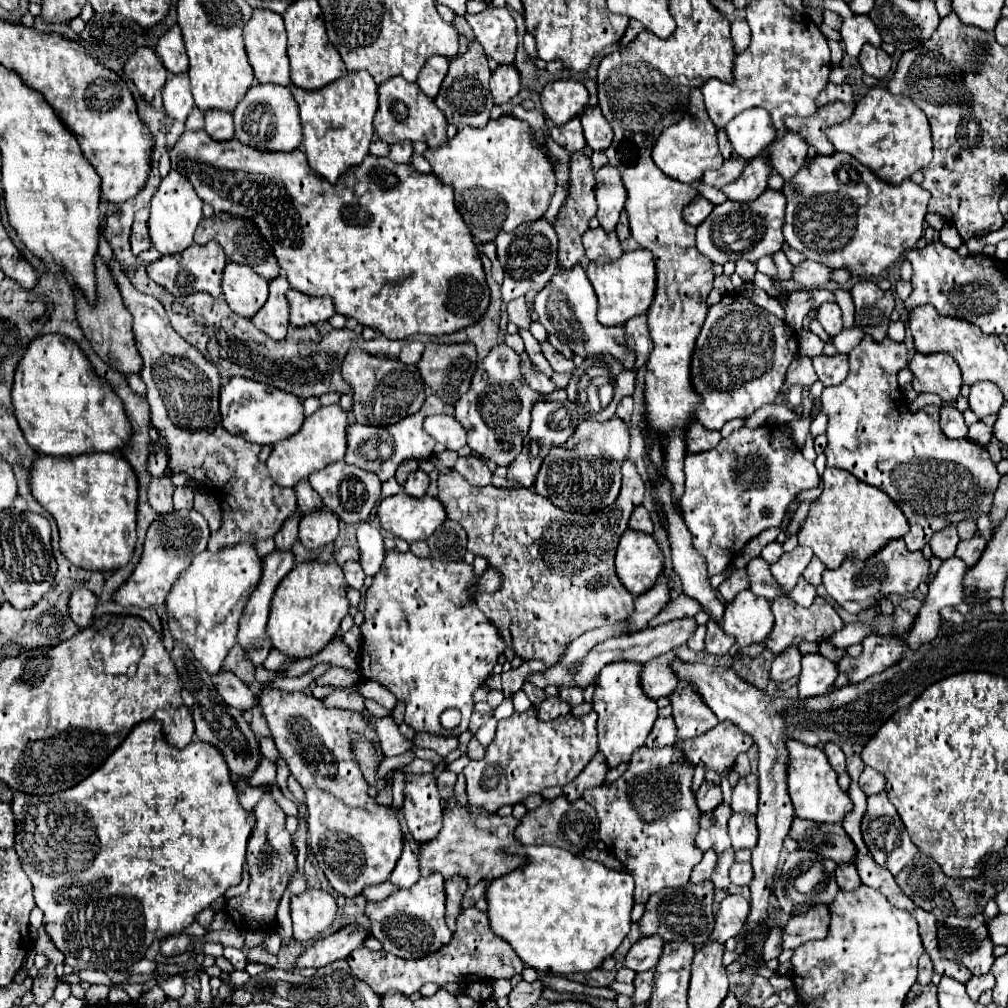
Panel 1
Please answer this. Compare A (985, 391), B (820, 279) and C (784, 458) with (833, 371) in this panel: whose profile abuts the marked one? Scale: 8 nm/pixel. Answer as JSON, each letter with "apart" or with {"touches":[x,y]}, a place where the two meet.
{"A":"apart","B":"apart","C":"apart"}

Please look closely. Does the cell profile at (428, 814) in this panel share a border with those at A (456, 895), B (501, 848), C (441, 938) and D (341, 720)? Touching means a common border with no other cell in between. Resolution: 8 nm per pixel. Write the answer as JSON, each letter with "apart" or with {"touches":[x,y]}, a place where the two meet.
{"A":"apart","B":{"touches":[437,832]},"C":"apart","D":{"touches":[401,821]}}

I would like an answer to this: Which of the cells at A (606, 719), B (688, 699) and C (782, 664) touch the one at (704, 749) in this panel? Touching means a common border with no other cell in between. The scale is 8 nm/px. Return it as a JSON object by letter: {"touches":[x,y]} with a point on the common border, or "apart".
{"A":"apart","B":{"touches":[698,735]},"C":"apart"}

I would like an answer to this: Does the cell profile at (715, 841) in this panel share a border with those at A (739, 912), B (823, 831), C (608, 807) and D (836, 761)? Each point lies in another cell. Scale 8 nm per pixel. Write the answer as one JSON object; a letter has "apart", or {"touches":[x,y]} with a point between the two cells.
{"A":"apart","B":"apart","C":{"touches":[697,834]},"D":"apart"}

